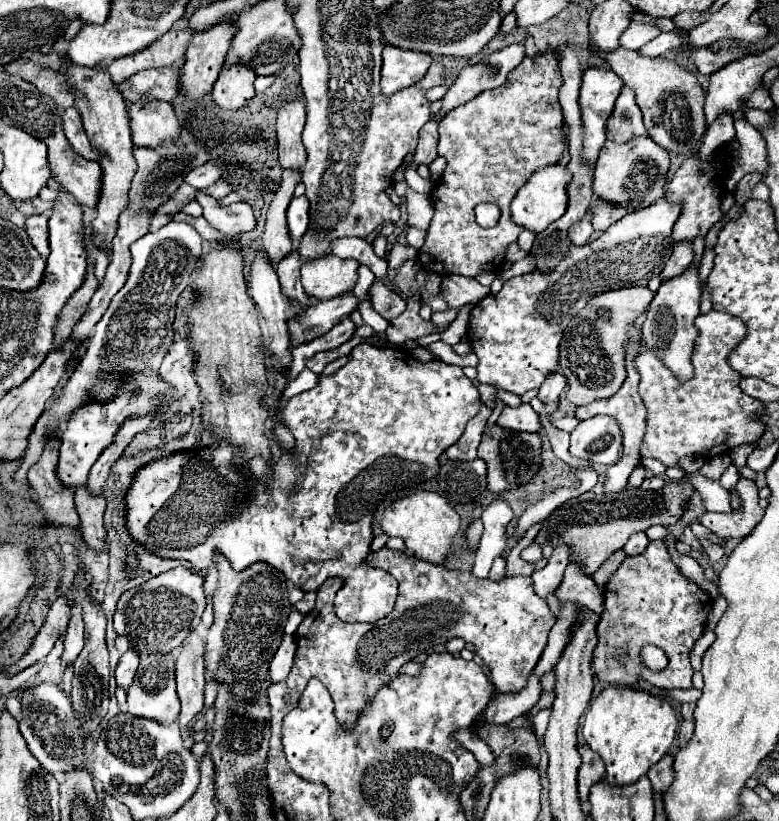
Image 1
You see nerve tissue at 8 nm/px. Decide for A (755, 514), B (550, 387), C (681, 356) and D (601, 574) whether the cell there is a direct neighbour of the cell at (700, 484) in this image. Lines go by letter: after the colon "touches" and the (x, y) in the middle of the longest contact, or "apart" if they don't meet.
A: touches (718, 512)
B: apart
C: apart
D: apart

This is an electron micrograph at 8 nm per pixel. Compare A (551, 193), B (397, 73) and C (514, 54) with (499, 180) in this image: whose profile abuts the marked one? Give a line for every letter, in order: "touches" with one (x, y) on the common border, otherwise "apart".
A: touches (517, 192)
B: apart
C: touches (486, 90)

